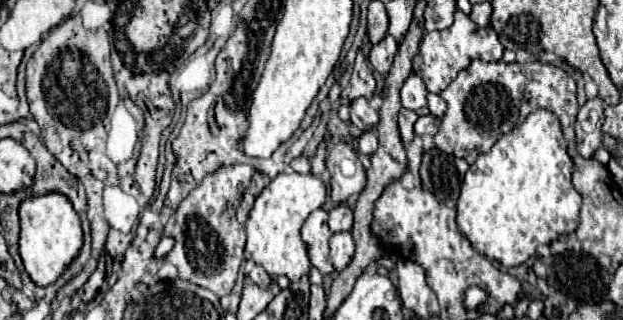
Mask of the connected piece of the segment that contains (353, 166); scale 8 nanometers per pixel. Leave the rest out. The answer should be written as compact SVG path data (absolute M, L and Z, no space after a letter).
M347 142L333 144L325 156L325 164L331 174L331 200L335 204L363 190L365 168Z

